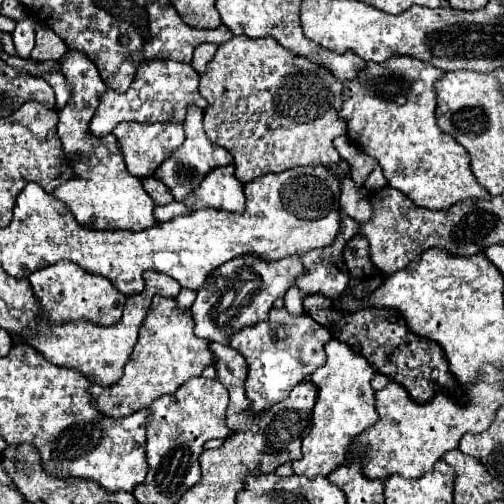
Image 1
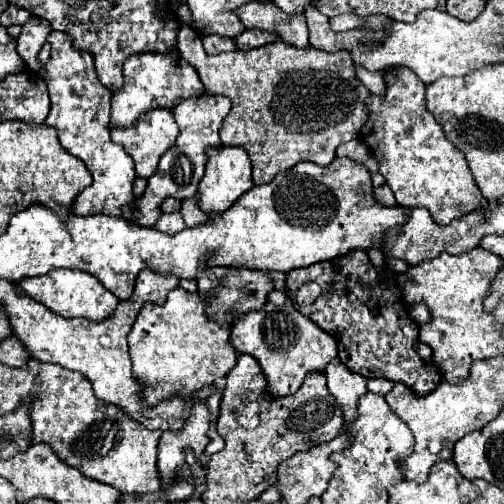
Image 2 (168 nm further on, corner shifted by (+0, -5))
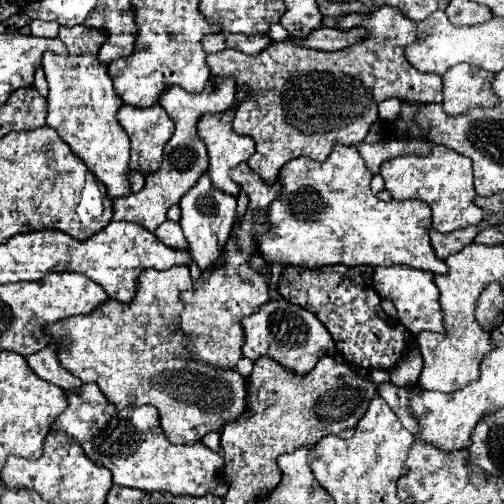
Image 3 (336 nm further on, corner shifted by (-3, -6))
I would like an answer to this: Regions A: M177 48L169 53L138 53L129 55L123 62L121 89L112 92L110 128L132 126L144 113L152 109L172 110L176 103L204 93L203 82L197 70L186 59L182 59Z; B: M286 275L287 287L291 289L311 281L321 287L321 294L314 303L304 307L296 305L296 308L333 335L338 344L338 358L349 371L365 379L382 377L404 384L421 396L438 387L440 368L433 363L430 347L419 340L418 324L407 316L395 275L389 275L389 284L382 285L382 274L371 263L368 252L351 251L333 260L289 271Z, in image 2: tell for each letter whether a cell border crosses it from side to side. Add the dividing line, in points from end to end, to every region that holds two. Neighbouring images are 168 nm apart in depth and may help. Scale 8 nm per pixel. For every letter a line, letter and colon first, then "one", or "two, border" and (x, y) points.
A: one
B: one

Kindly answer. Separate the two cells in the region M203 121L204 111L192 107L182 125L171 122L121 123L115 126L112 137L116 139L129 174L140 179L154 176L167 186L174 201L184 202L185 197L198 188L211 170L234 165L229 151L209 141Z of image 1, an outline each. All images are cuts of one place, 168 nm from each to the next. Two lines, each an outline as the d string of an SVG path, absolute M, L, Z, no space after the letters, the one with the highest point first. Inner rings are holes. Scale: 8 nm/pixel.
M197 107L189 108L186 114L185 122L182 124L184 128L185 141L182 146L178 147L169 158L161 166L157 167L154 177L161 180L168 190L171 192L174 201L184 202L190 192L198 188L199 184L208 176L211 170L218 167L234 165L233 157L229 151L213 142L205 135L203 125L204 111Z
M171 122L162 123L121 123L115 126L112 137L123 155L127 171L132 176L145 179L154 176L157 167L169 158L185 141L184 128L181 124Z

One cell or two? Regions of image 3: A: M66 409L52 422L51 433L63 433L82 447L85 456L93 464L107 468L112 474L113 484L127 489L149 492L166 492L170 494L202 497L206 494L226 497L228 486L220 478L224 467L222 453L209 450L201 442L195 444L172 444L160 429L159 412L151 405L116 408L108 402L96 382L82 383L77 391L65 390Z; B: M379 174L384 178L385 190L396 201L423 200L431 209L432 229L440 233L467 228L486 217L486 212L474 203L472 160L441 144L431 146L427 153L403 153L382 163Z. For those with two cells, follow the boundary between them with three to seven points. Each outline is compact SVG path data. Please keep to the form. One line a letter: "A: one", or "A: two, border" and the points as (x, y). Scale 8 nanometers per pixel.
A: one
B: one

